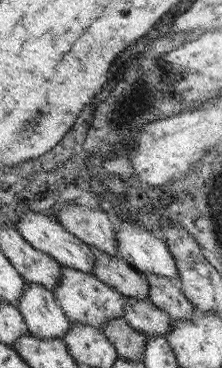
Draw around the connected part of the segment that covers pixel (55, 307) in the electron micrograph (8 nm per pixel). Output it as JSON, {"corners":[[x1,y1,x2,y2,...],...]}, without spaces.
{"corners":[[28,284,16,308,22,314,30,336,62,340,72,328,68,316,56,302,56,296,40,284]]}

